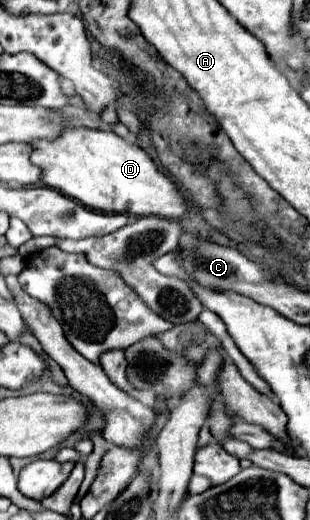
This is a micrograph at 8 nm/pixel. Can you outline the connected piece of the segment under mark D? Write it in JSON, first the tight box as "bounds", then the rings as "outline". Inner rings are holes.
{"bounds":[30,127,186,219],"outline":[[[64,127],[56,139],[34,139],[30,145],[30,161],[32,165],[40,167],[40,181],[52,189],[58,189],[60,193],[78,199],[82,205],[104,211],[104,213],[130,213],[130,215],[156,215],[166,219],[178,219],[186,213],[184,199],[180,197],[176,185],[170,177],[158,171],[156,163],[150,159],[148,153],[144,153],[138,145],[118,137],[112,131],[96,131],[86,127]]]}

